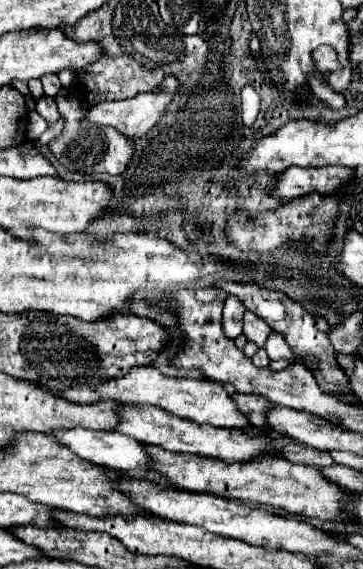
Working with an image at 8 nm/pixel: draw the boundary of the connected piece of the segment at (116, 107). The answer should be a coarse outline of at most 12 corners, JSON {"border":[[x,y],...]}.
{"border":[[179,83],[163,93],[139,93],[89,107],[85,121],[115,127],[127,139],[143,137],[165,113]]}

